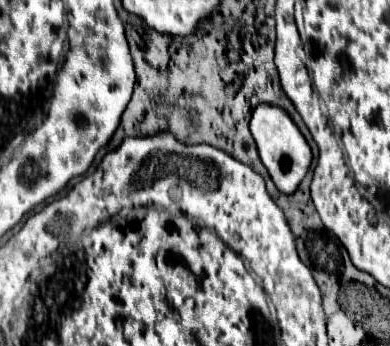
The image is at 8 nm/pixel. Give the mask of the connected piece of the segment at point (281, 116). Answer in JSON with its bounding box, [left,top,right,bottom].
[251,104,313,194]

